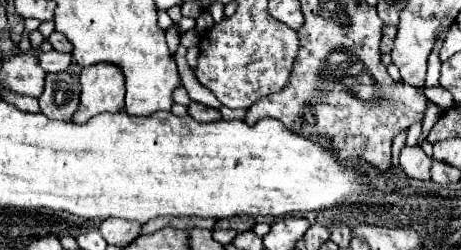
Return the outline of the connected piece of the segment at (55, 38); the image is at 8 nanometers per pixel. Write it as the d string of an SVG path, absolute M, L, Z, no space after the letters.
M53 31L47 41L49 41L49 43L53 45L53 49L57 49L57 51L71 51L71 49L73 49L71 43L69 43L69 39L67 39L65 35L61 35L59 31Z

